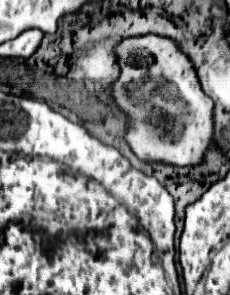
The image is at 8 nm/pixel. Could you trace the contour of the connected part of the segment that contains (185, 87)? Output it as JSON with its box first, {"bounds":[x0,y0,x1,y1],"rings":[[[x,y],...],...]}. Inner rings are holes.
{"bounds":[110,34,214,166],"rings":[[[144,34],[144,36],[132,36],[126,38],[122,42],[118,42],[114,46],[114,52],[118,56],[118,66],[120,66],[120,76],[118,80],[114,80],[110,94],[114,98],[114,102],[118,104],[118,108],[126,114],[128,118],[128,128],[124,134],[124,142],[130,146],[130,150],[142,160],[142,162],[160,162],[160,164],[174,164],[174,166],[198,166],[204,162],[204,154],[210,148],[212,140],[214,140],[214,120],[212,120],[212,100],[202,92],[200,88],[200,80],[196,76],[194,64],[190,62],[190,58],[178,48],[178,44],[166,36],[158,36],[158,34]],[[152,78],[162,78],[166,80],[170,86],[174,86],[176,90],[176,100],[180,106],[176,106],[176,114],[178,116],[168,116],[166,112],[166,120],[160,118],[156,108],[156,102],[152,102],[152,96],[146,96],[142,102],[134,102],[130,92],[138,92],[138,86],[142,86],[144,82],[152,80]]]}

